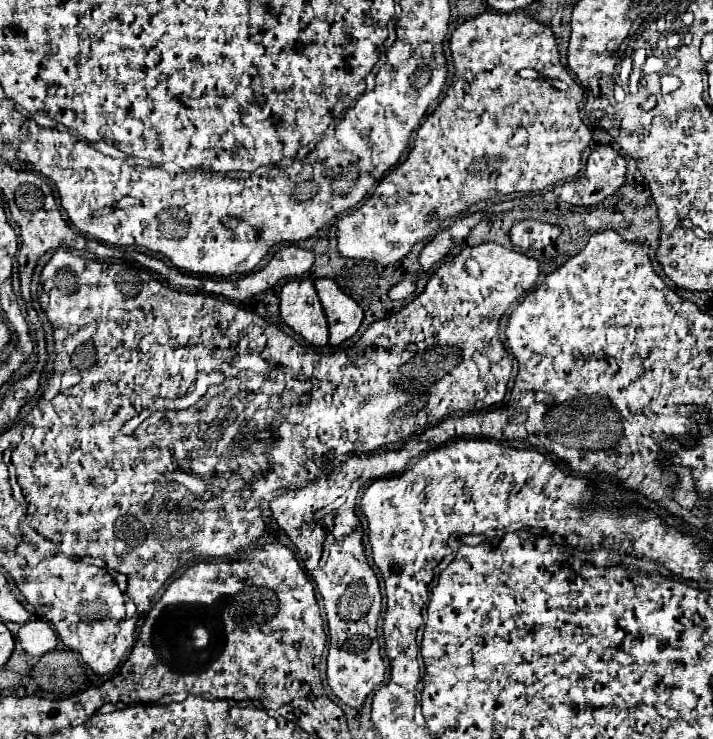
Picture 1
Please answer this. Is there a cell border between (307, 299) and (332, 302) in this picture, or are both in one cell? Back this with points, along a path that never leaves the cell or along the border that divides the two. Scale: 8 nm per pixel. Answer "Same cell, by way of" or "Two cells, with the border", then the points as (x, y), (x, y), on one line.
Two cells, with the border (314, 280), (314, 285), (318, 297), (320, 298), (320, 303), (324, 308), (324, 313), (326, 319), (328, 320), (328, 345)

